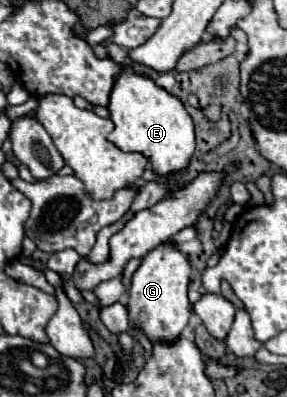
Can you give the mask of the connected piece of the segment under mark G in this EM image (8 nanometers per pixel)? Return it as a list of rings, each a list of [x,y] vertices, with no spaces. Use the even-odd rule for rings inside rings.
[[[164,241],[142,259],[136,269],[128,293],[128,311],[136,327],[140,327],[150,341],[174,341],[190,319],[190,301],[188,301],[188,283],[190,283],[192,265],[188,255],[184,255],[174,241]]]

